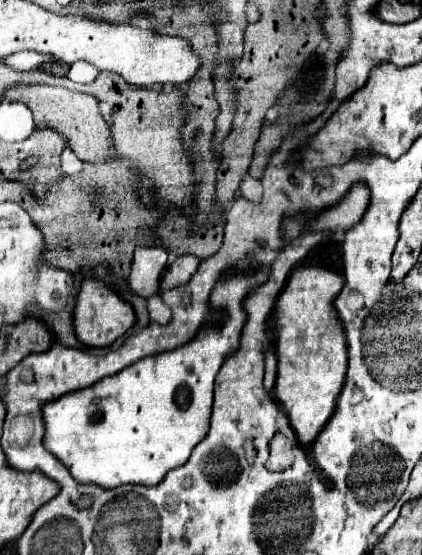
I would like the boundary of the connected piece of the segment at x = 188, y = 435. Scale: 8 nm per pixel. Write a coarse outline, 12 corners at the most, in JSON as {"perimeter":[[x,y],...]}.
{"perimeter":[[267,267],[223,273],[189,343],[43,403],[77,483],[157,485],[207,435]]}

